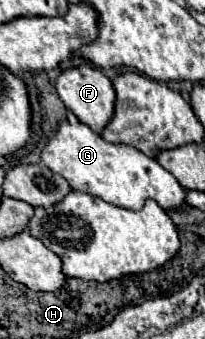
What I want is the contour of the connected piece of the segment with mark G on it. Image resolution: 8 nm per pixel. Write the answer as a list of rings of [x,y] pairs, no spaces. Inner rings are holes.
[[[70,121],[60,123],[54,139],[50,139],[48,145],[42,151],[42,161],[54,173],[62,175],[70,183],[70,187],[74,191],[100,197],[100,199],[104,199],[108,203],[114,203],[116,207],[142,209],[146,199],[154,199],[164,211],[182,211],[184,205],[186,205],[186,189],[182,189],[182,185],[176,181],[176,177],[170,171],[166,171],[156,159],[146,157],[142,151],[138,151],[138,149],[134,149],[130,145],[108,143],[98,133],[94,133],[88,125],[84,125],[84,123],[76,123],[76,125],[72,125]]]

